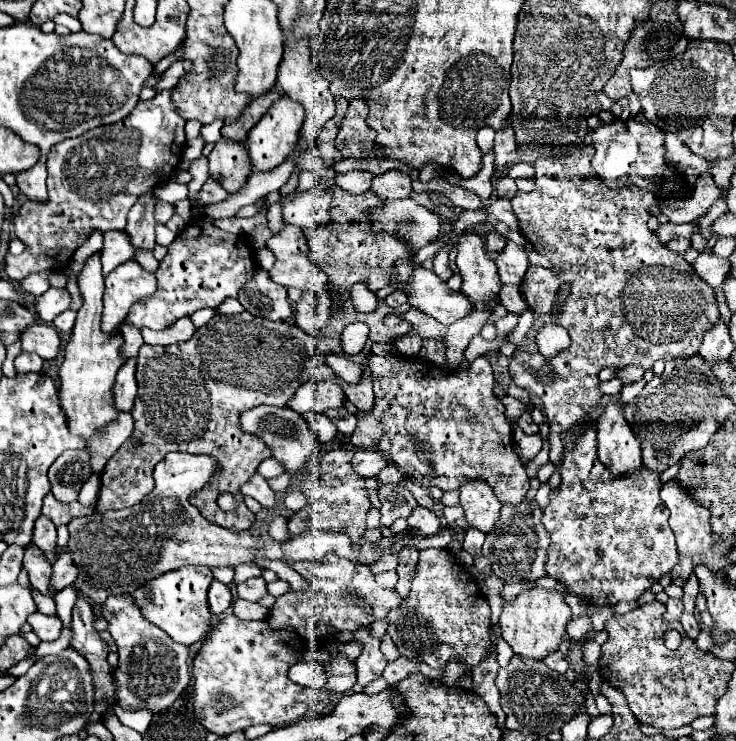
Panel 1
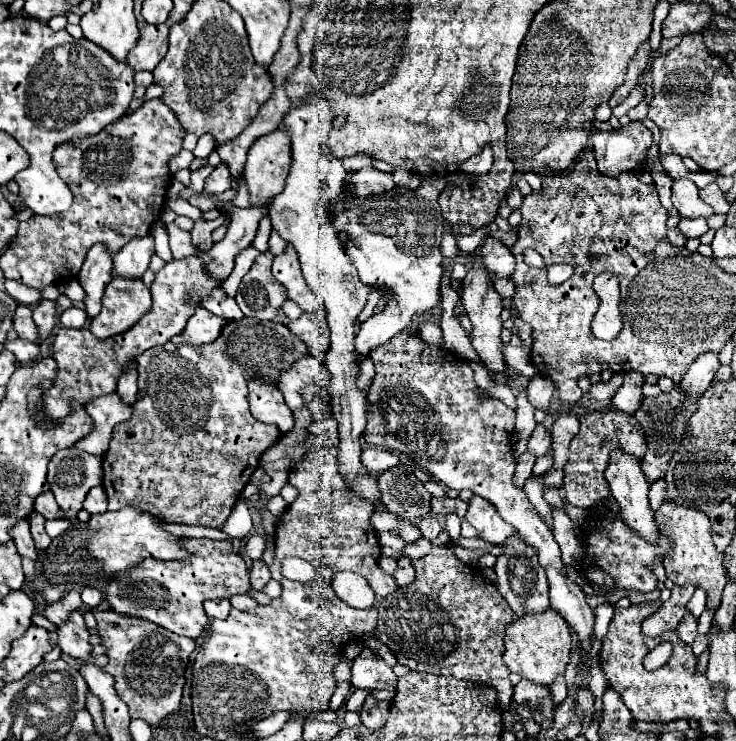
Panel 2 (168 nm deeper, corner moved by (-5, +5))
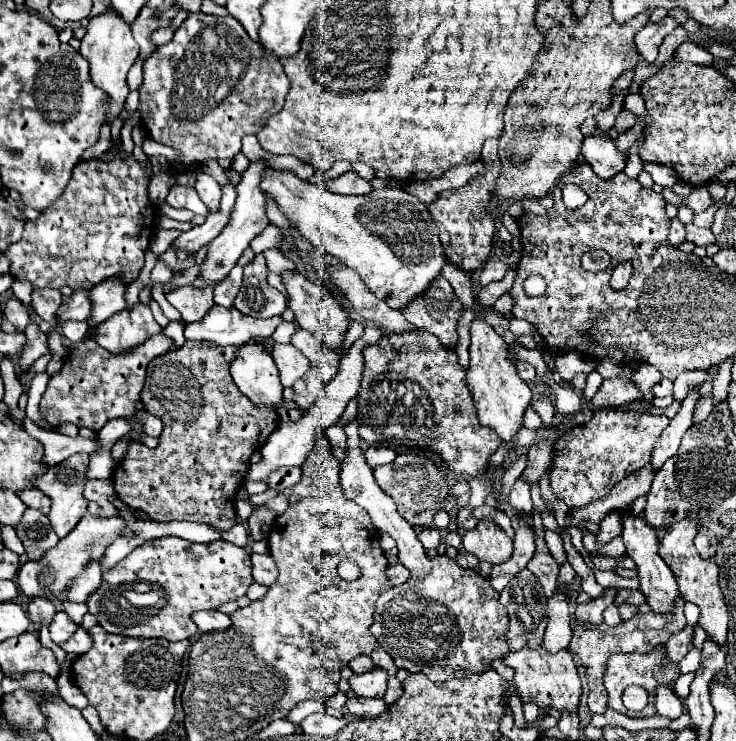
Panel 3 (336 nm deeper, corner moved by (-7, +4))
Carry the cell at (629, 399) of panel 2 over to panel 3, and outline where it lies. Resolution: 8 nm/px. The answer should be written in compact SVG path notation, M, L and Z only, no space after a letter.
M642 364L642 366L634 372L634 378L632 378L632 380L634 380L634 384L642 390L646 404L650 404L650 400L654 398L652 386L662 380L662 374L658 372L658 368L654 368L654 366L650 366L650 364Z

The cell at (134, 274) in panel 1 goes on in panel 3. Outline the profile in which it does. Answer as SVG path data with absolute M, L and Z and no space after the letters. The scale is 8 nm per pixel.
M136 304L130 310L122 310L96 326L96 342L110 354L128 352L138 344L144 344L150 336L162 328L154 320L152 312L144 304Z

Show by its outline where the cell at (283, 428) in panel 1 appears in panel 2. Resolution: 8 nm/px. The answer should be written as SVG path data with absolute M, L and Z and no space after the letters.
M252 379L248 389L250 389L250 395L248 395L250 411L258 421L276 425L284 435L294 429L296 425L294 415L286 405L280 389L276 389L274 385L266 385L260 379Z

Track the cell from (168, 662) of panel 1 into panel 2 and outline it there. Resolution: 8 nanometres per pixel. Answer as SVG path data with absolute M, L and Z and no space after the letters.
M116 611L94 613L98 621L98 635L104 637L108 647L110 663L104 667L116 679L116 691L120 699L128 705L132 719L146 719L150 725L164 719L168 713L176 711L182 699L184 673L188 667L188 657L194 651L194 641L170 633L168 629L148 623L144 619L116 615Z

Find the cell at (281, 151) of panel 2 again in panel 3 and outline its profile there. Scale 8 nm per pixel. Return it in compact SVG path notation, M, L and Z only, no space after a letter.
M254 162L248 166L248 170L242 174L242 180L240 184L236 186L236 192L238 192L238 198L236 198L236 204L234 204L234 210L230 212L230 220L228 224L222 228L222 232L208 244L208 252L206 252L206 260L200 268L200 274L198 278L192 282L194 288L202 290L202 288L208 288L208 286L214 286L214 284L220 284L228 272L236 266L240 254L248 248L250 240L254 236L258 236L270 222L266 218L266 200L268 196L260 190L260 180L262 180L262 172L264 172L266 164L264 162Z

